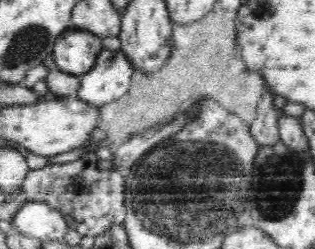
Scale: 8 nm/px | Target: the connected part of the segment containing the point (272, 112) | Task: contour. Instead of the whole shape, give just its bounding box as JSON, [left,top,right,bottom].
[250,91,280,146]

